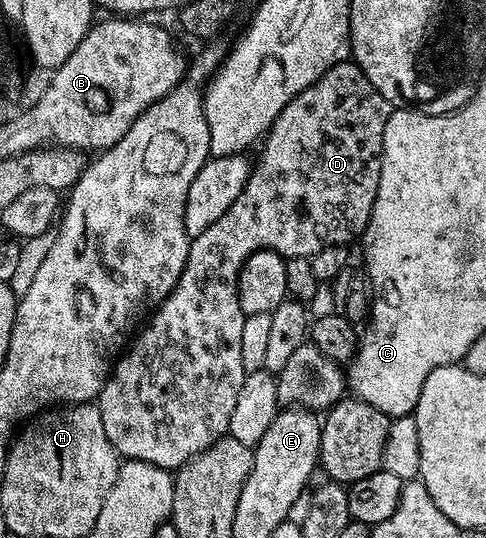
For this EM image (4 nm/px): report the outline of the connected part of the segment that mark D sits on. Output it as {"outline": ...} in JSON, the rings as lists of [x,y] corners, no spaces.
{"outline":[[[352,59],[340,61],[338,65],[331,67],[315,83],[311,83],[311,87],[299,91],[299,95],[295,95],[295,99],[291,99],[291,103],[287,103],[287,107],[283,107],[283,111],[279,111],[275,123],[260,142],[261,154],[258,155],[257,161],[255,157],[252,162],[247,183],[243,187],[243,191],[239,191],[239,199],[235,199],[235,203],[231,203],[231,207],[227,207],[227,215],[223,215],[223,219],[219,219],[219,223],[211,223],[211,227],[207,227],[207,231],[203,231],[203,235],[190,240],[187,263],[183,267],[183,275],[179,275],[180,283],[169,292],[169,298],[161,302],[152,316],[148,318],[149,326],[145,330],[142,328],[132,338],[128,348],[120,354],[119,360],[113,366],[113,372],[105,381],[105,386],[101,388],[101,394],[95,398],[97,410],[103,415],[103,431],[107,431],[107,439],[111,439],[118,455],[130,461],[142,461],[151,463],[160,469],[176,471],[195,455],[199,455],[204,449],[217,442],[219,438],[228,434],[231,415],[235,412],[235,403],[239,396],[239,387],[243,387],[243,379],[246,375],[243,359],[239,355],[241,332],[243,332],[246,315],[239,307],[239,295],[237,294],[237,276],[243,263],[252,253],[257,253],[260,249],[270,249],[286,259],[291,257],[310,258],[319,251],[323,251],[323,247],[348,246],[349,241],[355,240],[356,237],[358,240],[364,234],[367,223],[371,219],[371,207],[375,207],[375,195],[379,191],[383,127],[387,127],[390,112],[389,101],[383,99],[383,95],[379,95],[379,91],[375,91],[371,79],[367,79],[367,75],[363,75],[361,68]]]}

